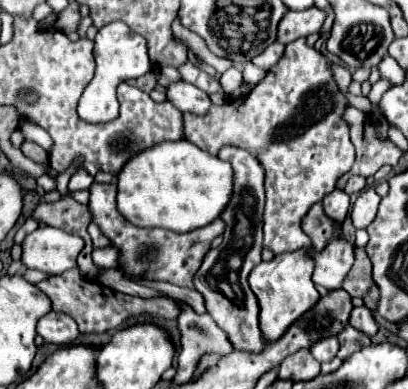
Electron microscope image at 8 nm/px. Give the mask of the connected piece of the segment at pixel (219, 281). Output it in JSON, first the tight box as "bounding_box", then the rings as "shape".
{"bounding_box":[194,147,264,351],"shape":[[[222,147],[220,159],[228,161],[234,169],[234,189],[230,195],[230,205],[222,211],[222,221],[226,223],[224,241],[218,249],[208,251],[200,271],[194,277],[196,291],[206,299],[208,313],[212,319],[228,333],[234,349],[240,351],[262,351],[262,331],[258,327],[258,301],[248,285],[250,271],[262,261],[262,211],[264,211],[264,169],[256,157],[240,147]]]}

